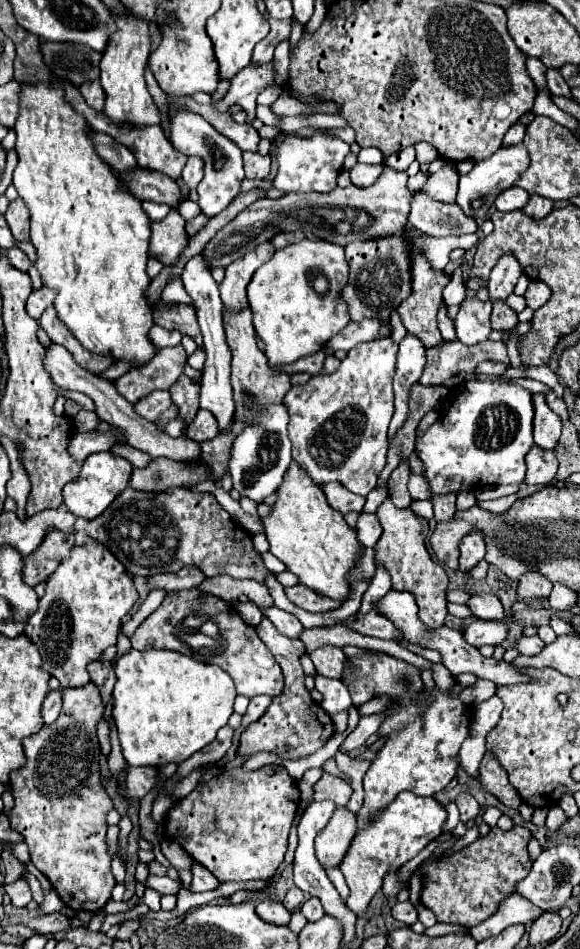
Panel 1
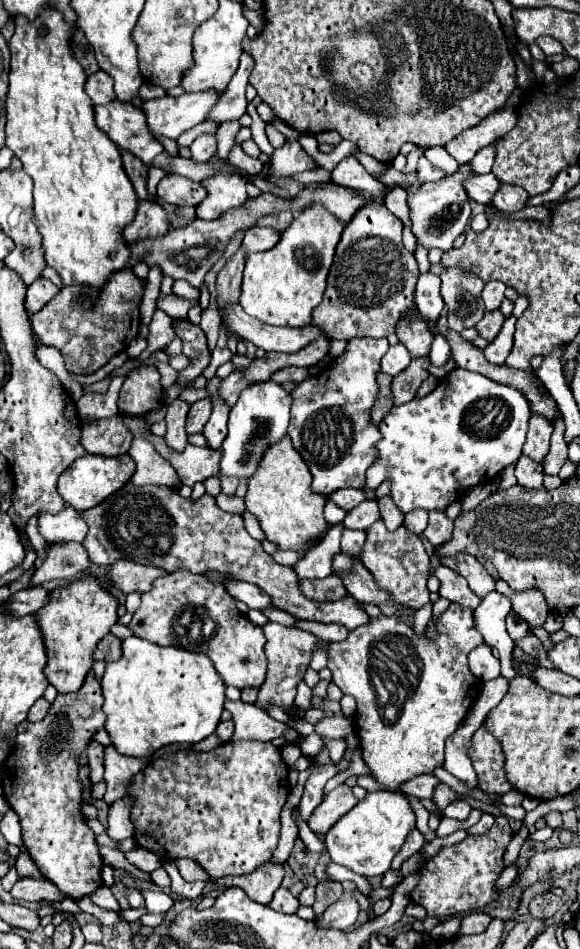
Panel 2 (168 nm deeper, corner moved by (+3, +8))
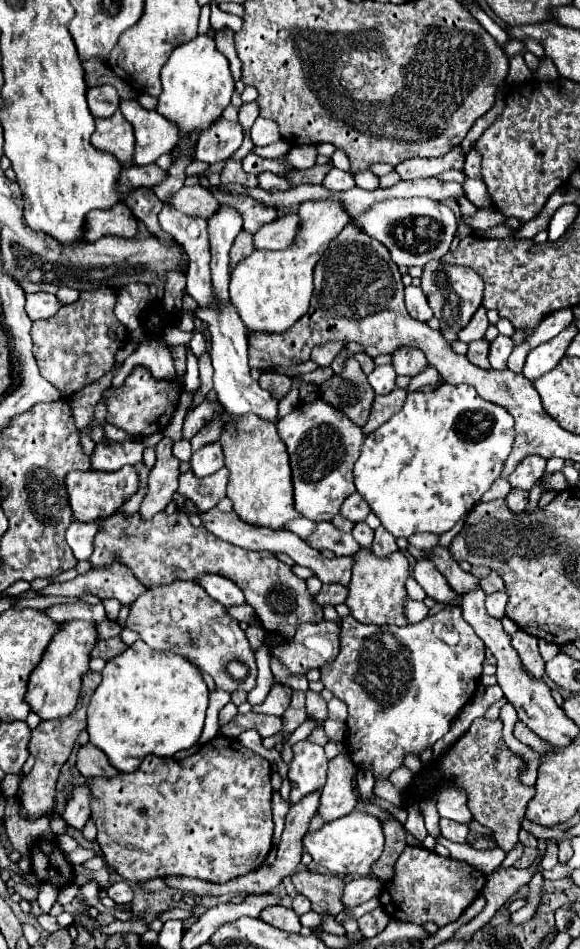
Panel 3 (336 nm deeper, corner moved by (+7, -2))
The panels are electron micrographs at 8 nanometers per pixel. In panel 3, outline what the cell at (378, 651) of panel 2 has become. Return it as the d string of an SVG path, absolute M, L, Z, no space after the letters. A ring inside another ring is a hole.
M445 608L407 626L367 626L351 616L341 618L341 650L333 662L321 668L321 682L349 708L345 744L351 752L351 760L359 768L371 770L375 776L389 778L395 768L403 766L405 754L421 754L425 748L433 746L449 732L451 720L469 702L469 698L473 698L481 678L483 660L485 644L463 620L461 608Z

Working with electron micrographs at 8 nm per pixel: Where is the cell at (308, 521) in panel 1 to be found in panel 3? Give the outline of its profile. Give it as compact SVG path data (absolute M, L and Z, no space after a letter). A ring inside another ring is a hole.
M203 400L195 410L187 412L185 426L183 426L183 438L193 438L205 424L213 422L215 416L221 416L223 421L220 443L225 457L225 467L229 470L229 482L227 482L227 498L233 502L233 510L239 514L241 520L247 520L249 524L267 526L267 528L283 528L285 522L299 518L299 514L293 508L293 486L291 486L291 468L289 468L289 456L285 450L283 440L277 434L277 426L269 420L259 420L255 414L237 416L235 420L230 418L225 408L219 404L219 400ZM232 425L236 426L235 433Z

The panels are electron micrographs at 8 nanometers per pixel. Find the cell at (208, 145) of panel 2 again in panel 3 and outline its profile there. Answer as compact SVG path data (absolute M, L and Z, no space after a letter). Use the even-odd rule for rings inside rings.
M217 118L217 122L207 128L197 140L197 160L205 164L215 164L229 160L243 142L243 128L239 122L229 122Z

